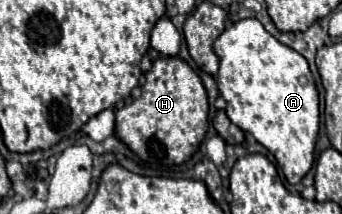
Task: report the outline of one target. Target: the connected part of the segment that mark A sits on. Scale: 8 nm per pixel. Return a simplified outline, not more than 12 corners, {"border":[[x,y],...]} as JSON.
{"border":[[258,19],[214,41],[228,119],[290,185],[320,129],[308,61]]}

